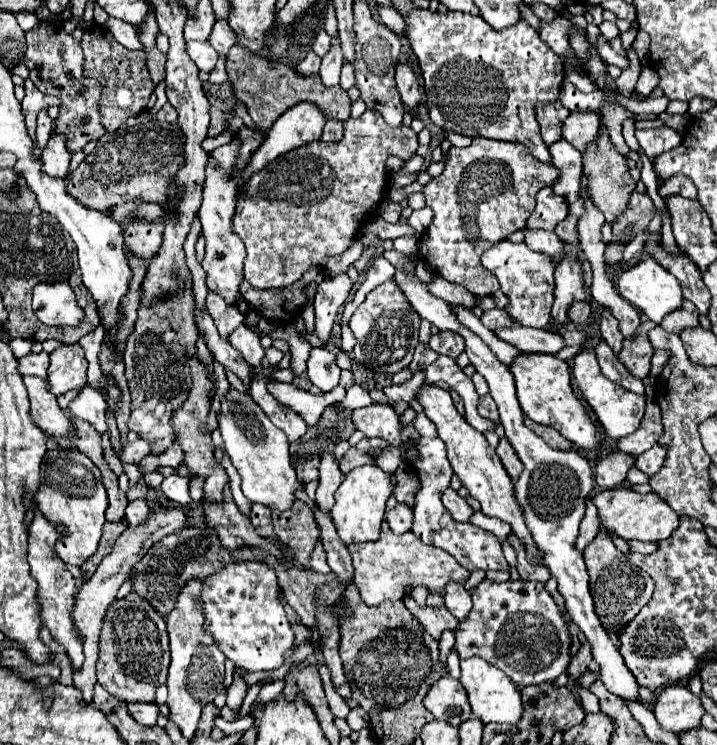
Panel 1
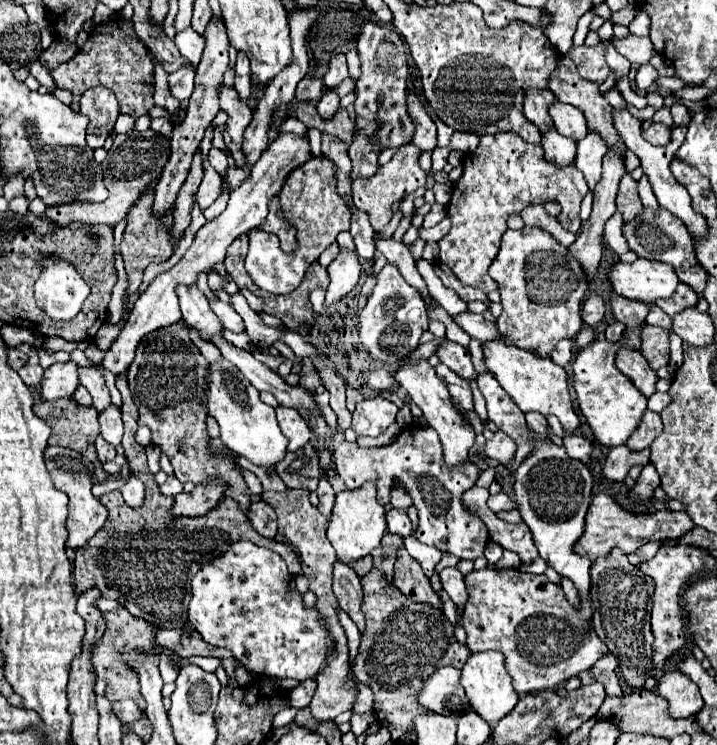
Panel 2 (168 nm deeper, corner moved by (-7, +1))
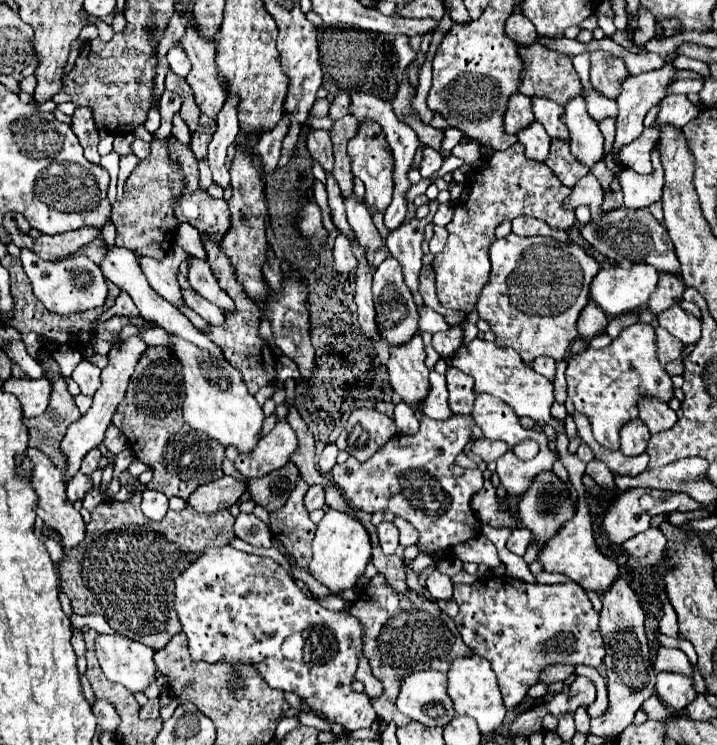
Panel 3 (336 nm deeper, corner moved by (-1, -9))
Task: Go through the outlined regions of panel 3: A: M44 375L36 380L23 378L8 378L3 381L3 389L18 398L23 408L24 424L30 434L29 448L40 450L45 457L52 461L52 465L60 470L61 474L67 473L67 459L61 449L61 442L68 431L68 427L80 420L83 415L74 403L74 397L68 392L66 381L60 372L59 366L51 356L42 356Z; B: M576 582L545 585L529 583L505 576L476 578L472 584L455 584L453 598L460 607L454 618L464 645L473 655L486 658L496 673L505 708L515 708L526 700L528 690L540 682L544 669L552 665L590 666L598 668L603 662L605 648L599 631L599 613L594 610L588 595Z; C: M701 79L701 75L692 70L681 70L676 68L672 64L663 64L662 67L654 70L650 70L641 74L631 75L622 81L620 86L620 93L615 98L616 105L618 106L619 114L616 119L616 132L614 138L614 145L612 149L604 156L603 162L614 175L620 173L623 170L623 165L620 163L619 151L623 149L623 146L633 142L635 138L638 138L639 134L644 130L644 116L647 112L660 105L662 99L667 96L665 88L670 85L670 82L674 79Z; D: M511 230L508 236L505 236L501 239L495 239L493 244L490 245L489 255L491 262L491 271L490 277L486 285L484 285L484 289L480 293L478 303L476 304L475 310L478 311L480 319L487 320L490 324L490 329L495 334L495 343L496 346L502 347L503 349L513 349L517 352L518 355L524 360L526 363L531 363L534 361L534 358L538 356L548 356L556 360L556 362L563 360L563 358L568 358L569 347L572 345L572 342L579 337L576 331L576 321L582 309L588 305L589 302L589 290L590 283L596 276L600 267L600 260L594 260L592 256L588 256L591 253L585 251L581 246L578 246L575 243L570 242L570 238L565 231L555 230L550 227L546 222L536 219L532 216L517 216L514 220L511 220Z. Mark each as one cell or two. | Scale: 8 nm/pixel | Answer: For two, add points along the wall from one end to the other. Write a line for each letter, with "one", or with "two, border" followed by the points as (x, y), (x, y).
A: two, border (44, 374), (51, 382), (51, 392), (47, 408), (39, 415), (25, 417)
B: one
C: one
D: two, border (512, 233), (520, 236), (544, 235), (558, 241), (570, 243)

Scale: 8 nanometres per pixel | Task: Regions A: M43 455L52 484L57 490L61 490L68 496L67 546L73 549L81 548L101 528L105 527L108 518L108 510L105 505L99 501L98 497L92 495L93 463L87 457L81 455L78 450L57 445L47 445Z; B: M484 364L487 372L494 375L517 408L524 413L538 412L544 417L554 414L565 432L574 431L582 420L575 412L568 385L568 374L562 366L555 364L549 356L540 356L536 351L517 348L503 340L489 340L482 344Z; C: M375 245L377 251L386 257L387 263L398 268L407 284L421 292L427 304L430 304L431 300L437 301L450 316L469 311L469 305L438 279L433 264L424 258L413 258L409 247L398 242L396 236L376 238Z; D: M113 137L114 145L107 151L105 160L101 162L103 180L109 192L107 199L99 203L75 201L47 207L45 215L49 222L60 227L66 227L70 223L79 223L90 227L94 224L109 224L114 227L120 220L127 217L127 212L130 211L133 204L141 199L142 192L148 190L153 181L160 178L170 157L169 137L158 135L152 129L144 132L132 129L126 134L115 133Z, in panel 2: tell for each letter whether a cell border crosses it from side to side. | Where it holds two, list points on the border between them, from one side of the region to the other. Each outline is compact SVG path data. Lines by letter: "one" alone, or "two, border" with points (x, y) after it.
A: one
B: one
C: two, border (415, 259), (414, 265), (417, 273), (424, 281), (432, 299)
D: one

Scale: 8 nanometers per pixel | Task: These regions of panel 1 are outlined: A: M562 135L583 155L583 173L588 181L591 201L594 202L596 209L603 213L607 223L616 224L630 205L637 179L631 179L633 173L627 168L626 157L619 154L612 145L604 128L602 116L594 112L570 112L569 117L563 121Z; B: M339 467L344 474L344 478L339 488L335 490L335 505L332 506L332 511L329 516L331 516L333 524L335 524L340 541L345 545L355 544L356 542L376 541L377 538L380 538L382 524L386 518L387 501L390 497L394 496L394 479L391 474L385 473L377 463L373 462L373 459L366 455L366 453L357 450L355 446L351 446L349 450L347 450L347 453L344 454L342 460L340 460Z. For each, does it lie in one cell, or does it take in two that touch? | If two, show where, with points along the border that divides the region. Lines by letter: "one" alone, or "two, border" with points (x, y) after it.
A: two, border (603, 127), (595, 140), (583, 153)
B: two, border (372, 462), (356, 466), (344, 474)

